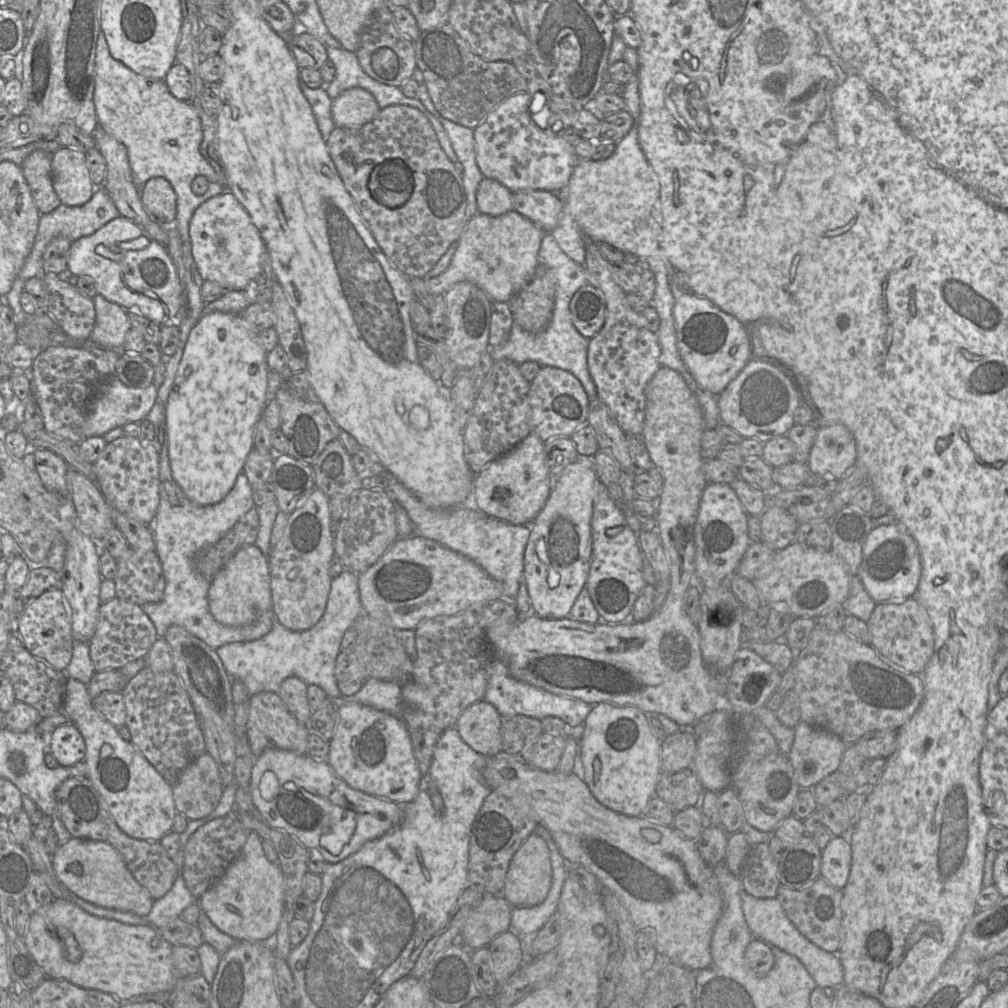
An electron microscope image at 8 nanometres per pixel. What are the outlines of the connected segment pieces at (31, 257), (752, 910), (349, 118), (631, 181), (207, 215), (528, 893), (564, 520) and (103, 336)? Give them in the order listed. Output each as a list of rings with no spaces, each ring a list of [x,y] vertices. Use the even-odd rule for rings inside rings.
[[[102,185],[94,187],[91,198],[81,206],[67,206],[61,204],[53,211],[40,215],[38,230],[35,235],[32,249],[18,272],[10,291],[4,295],[4,303],[6,303],[12,309],[16,325],[22,325],[30,315],[22,309],[20,304],[20,296],[23,292],[25,282],[28,279],[33,277],[42,277],[44,273],[42,255],[48,242],[52,238],[60,235],[67,237],[70,241],[91,235],[106,223],[119,216],[120,214],[117,208],[111,200],[108,192],[102,187]]]
[[[742,890],[741,901],[746,923],[754,937],[765,941],[768,945],[774,945],[782,951],[795,956],[803,964],[803,966],[806,968],[806,970],[818,986],[836,988],[843,984],[843,967],[838,955],[823,950],[822,948],[818,947],[810,940],[808,940],[805,936],[803,936],[800,931],[794,926],[794,924],[789,920],[782,905],[776,897],[757,898]]]
[[[359,87],[344,90],[331,102],[335,127],[360,127],[373,120],[380,108],[373,95]]]
[[[636,74],[625,84],[625,89],[621,96],[625,102],[624,110],[629,112],[634,119],[632,128],[626,136],[616,143],[614,152],[608,158],[598,161],[579,160],[565,187],[564,207],[560,220],[551,232],[546,233],[551,233],[563,252],[581,265],[584,265],[586,255],[584,237],[606,242],[621,251],[635,254],[648,263],[656,282],[654,296],[649,302],[649,306],[655,309],[660,318],[658,341],[661,353],[659,363],[661,367],[671,368],[681,374],[687,386],[696,394],[696,391],[702,388],[689,373],[677,349],[673,318],[675,301],[671,290],[671,277],[676,270],[667,262],[661,250],[662,242],[659,233],[662,230],[663,217],[661,213],[661,196],[658,191],[659,183],[639,144],[638,121],[640,116],[640,89],[639,79]]]
[[[231,192],[202,203],[189,223],[191,253],[204,281],[215,281],[230,291],[244,289],[261,272],[265,243],[249,214]]]
[[[531,834],[514,854],[506,875],[501,895],[512,907],[531,907],[540,904],[547,896],[552,881],[550,851],[546,841]]]
[[[579,455],[560,474],[554,476],[549,496],[530,524],[530,535],[524,550],[524,576],[531,601],[532,613],[541,618],[566,618],[585,586],[592,555],[590,520],[592,516],[593,486],[597,480],[592,458]]]
[[[99,294],[92,301],[95,322],[88,338],[101,347],[121,351],[125,334],[132,327],[126,310]]]

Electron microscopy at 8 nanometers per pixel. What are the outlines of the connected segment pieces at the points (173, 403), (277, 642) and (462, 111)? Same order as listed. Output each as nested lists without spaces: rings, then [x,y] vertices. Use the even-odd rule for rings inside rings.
[[[212,312],[200,317],[189,333],[182,357],[176,372],[172,389],[168,396],[166,407],[166,433],[168,439],[168,458],[172,477],[180,486],[186,497],[193,503],[201,506],[212,505],[220,502],[232,489],[238,474],[242,471],[246,457],[253,448],[253,431],[257,419],[263,414],[266,406],[266,388],[268,366],[266,352],[259,344],[258,333],[253,333],[246,327],[238,314]]]
[[[344,570],[331,580],[325,611],[320,620],[310,629],[292,631],[285,628],[275,617],[271,631],[263,637],[245,642],[233,642],[216,649],[223,666],[232,679],[241,681],[250,696],[261,692],[277,693],[282,682],[295,676],[307,685],[322,688],[328,698],[345,701],[338,688],[335,665],[341,651],[340,644],[344,633],[363,613],[358,587],[358,574]]]
[[[445,24],[442,26],[438,26],[436,28],[430,29],[428,31],[422,32],[420,37],[417,40],[413,41],[414,49],[415,49],[415,58],[416,58],[416,66],[422,72],[424,84],[427,88],[428,94],[439,114],[456,124],[461,126],[475,129],[478,127],[482,121],[486,118],[486,116],[496,108],[500,103],[509,98],[510,96],[524,92],[527,90],[527,79],[525,79],[515,68],[515,66],[510,61],[487,61],[475,54],[468,44],[458,35],[458,33],[449,25]]]

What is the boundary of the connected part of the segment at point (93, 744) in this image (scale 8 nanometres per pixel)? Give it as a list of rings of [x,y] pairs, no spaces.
[[[68,678],[63,709],[66,716],[82,734],[88,767],[88,779],[107,804],[118,828],[127,836],[159,842],[173,829],[177,814],[172,785],[167,783],[145,756],[132,744],[124,741],[113,726],[94,707],[87,685]]]

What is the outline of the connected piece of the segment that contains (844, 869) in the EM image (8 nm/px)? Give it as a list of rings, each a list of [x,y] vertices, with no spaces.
[[[848,835],[833,837],[821,851],[820,876],[832,886],[843,889],[848,881],[852,850]]]

